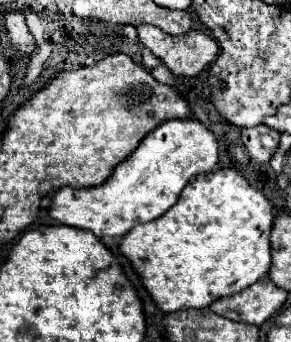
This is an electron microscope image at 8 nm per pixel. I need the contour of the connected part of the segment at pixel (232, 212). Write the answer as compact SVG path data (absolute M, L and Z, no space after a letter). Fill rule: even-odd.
M218 169L196 175L180 193L178 203L162 217L140 223L128 231L118 243L118 251L130 261L140 275L144 289L150 293L154 305L164 311L202 309L218 297L232 295L262 279L270 269L270 231L272 231L272 203L234 169Z

